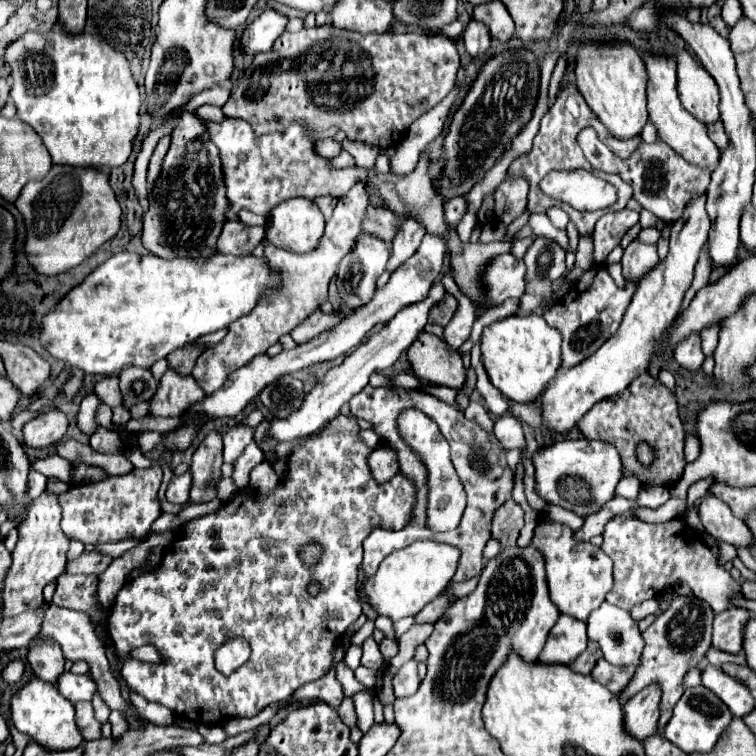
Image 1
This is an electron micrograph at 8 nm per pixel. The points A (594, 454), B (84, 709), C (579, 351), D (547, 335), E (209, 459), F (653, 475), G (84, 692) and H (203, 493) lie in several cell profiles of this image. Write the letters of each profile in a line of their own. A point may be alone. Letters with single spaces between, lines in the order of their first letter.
A
B
C
D
E H
F
G

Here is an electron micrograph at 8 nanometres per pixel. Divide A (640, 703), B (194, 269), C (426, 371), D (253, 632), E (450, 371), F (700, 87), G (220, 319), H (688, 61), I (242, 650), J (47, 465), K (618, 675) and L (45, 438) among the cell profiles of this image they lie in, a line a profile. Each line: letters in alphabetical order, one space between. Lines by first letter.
A
B G
C E
D
F H
I
J
K
L

